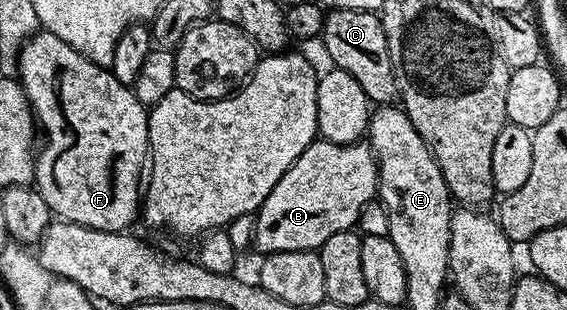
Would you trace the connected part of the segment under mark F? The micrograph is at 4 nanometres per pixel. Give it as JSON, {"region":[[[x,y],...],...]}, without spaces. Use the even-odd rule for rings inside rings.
{"region":[[[44,29],[31,36],[21,47],[17,75],[19,76],[21,88],[25,90],[30,103],[33,105],[36,126],[39,128],[40,134],[41,131],[45,134],[46,143],[42,147],[40,144],[35,155],[35,188],[42,195],[43,200],[46,201],[52,214],[58,220],[67,223],[78,223],[84,227],[99,229],[100,231],[125,231],[132,228],[129,226],[136,219],[139,219],[139,208],[143,203],[143,168],[146,166],[149,154],[149,112],[141,104],[139,97],[135,97],[132,87],[123,85],[118,81],[110,68],[101,67],[95,61],[83,57],[83,53],[71,49],[71,45],[67,45],[67,41],[59,41],[59,37],[55,37],[55,33]]]}

